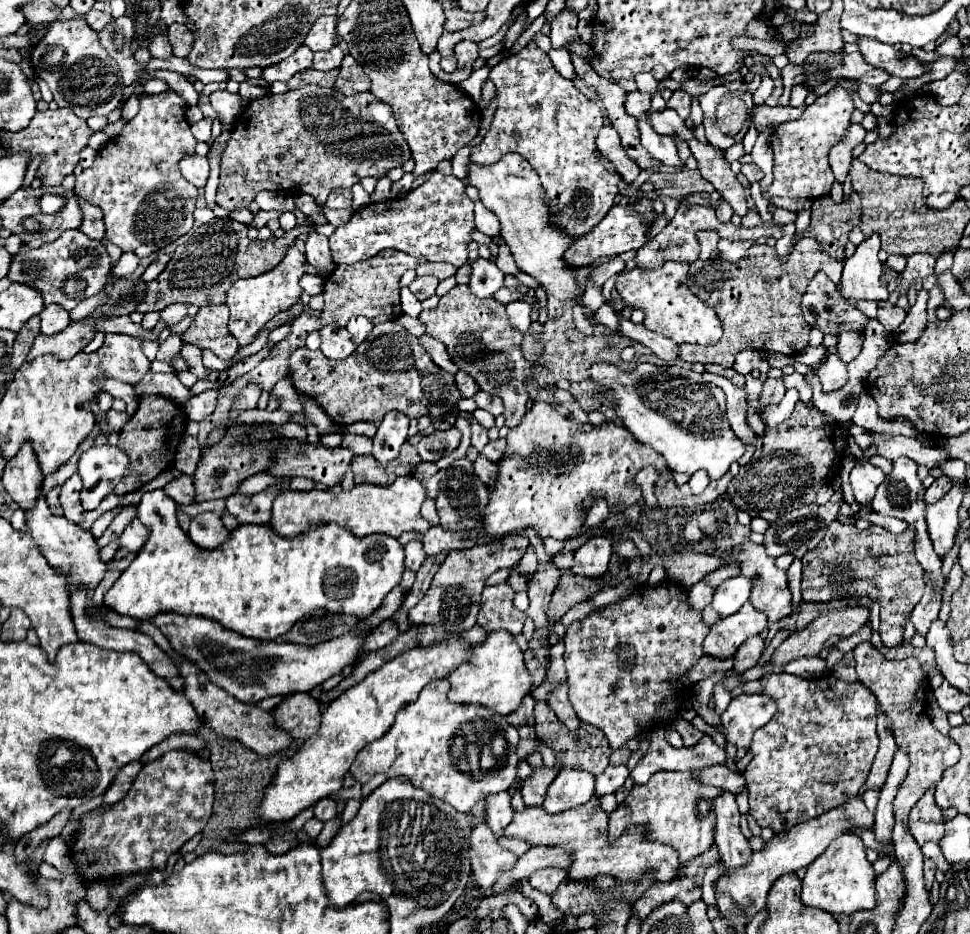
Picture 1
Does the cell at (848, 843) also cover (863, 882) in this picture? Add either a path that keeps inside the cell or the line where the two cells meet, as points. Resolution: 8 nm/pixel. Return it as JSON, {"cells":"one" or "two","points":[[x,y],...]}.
{"cells":"one","points":[[853,862]]}

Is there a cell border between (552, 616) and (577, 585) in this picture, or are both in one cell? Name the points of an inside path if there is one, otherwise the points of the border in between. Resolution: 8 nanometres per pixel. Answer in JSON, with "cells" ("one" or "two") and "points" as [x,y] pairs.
{"cells":"one","points":[[565,600]]}

